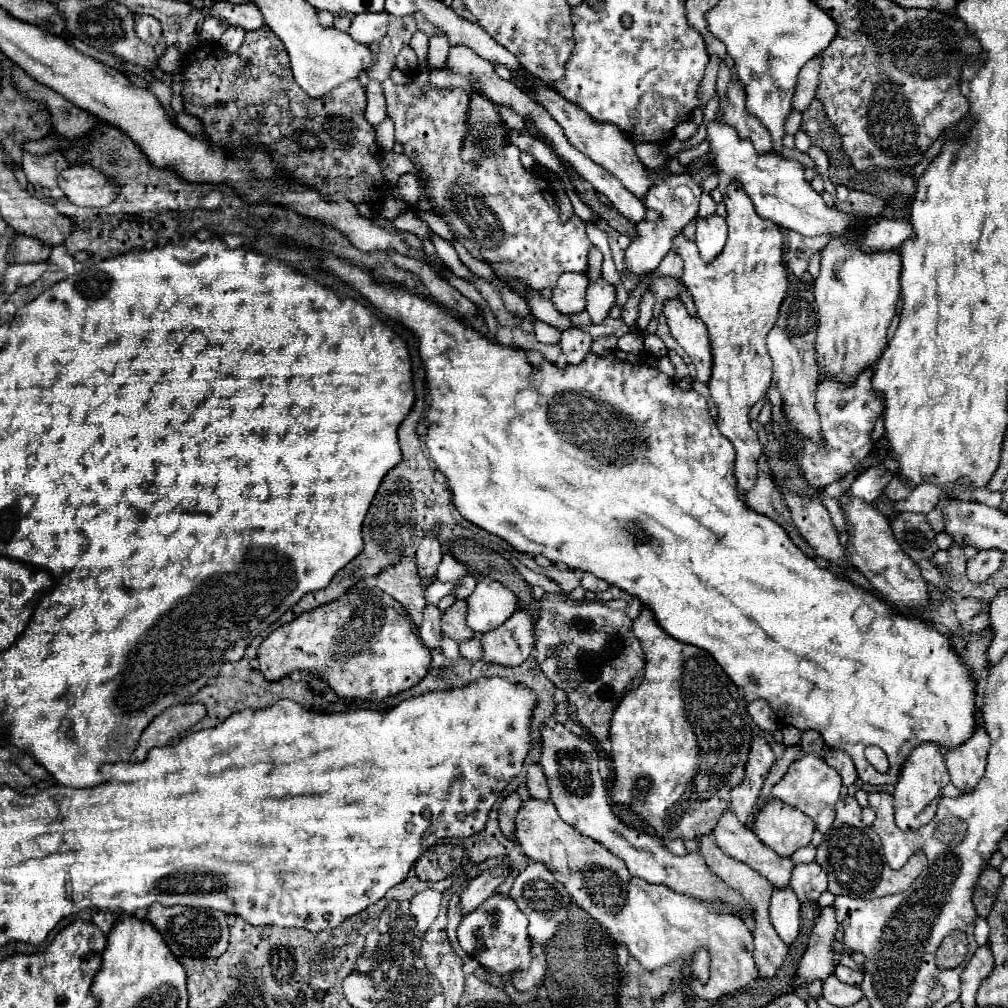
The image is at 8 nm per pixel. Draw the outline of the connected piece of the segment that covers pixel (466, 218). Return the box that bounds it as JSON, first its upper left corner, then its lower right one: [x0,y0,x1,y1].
[382,78,592,290]

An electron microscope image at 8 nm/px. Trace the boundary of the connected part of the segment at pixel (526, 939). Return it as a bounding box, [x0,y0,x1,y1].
[458,894,530,976]

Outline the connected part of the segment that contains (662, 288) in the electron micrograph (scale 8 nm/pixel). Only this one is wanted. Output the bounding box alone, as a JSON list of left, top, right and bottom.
[648,276,680,334]

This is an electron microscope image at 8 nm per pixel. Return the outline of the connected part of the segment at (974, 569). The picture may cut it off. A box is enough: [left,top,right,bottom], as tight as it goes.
[966,550,1002,584]

